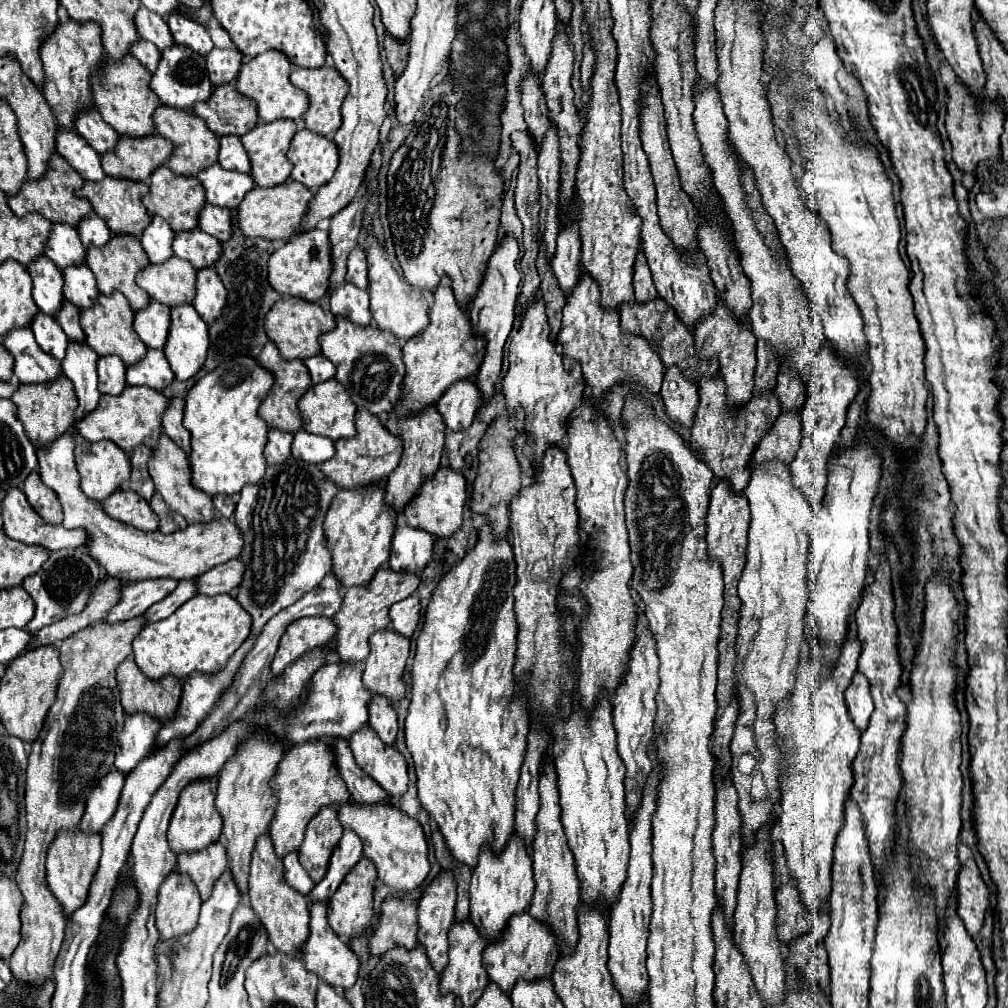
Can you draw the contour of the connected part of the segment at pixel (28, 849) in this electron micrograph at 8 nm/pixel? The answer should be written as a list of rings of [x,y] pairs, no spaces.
[[[174,578],[130,582],[122,588],[120,602],[106,616],[108,622],[100,620],[94,626],[72,634],[58,648],[64,672],[58,680],[56,702],[46,714],[42,734],[32,744],[32,752],[28,754],[26,842],[14,876],[24,896],[24,904],[20,910],[22,940],[10,958],[10,970],[12,976],[24,982],[44,982],[46,978],[52,978],[52,968],[64,940],[66,916],[62,904],[54,898],[46,884],[46,850],[58,830],[78,830],[90,790],[100,778],[104,778],[104,774],[112,770],[116,738],[124,726],[124,710],[120,706],[120,692],[114,676],[116,666],[132,654],[132,640],[146,626],[146,618],[142,614],[152,604],[166,598],[176,586],[178,580]]]

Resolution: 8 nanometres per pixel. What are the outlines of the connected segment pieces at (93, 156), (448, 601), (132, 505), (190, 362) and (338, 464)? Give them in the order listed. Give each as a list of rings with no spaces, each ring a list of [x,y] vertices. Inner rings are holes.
[[[58,126],[58,132],[56,132],[56,152],[60,156],[64,156],[70,162],[70,166],[76,168],[76,172],[84,180],[98,182],[98,180],[102,180],[106,176],[102,166],[100,166],[100,156],[74,130]]]
[[[478,542],[478,546],[472,548],[472,552],[468,552],[464,556],[462,562],[458,562],[436,586],[428,610],[426,610],[426,620],[422,626],[422,634],[418,636],[416,642],[416,656],[414,656],[414,664],[412,664],[412,700],[410,700],[410,708],[408,708],[408,716],[406,716],[406,724],[404,724],[404,740],[406,740],[406,748],[414,760],[414,770],[416,770],[416,786],[418,786],[418,802],[420,806],[428,812],[428,816],[432,820],[436,820],[440,834],[444,836],[446,848],[450,850],[450,854],[474,868],[480,848],[482,846],[494,846],[494,852],[502,852],[506,842],[510,840],[512,832],[514,832],[514,810],[516,810],[516,784],[520,780],[520,766],[524,762],[524,752],[526,752],[526,736],[530,732],[530,720],[526,714],[526,706],[522,706],[522,698],[518,696],[518,688],[514,686],[514,678],[512,678],[512,668],[514,668],[514,658],[516,658],[516,634],[518,634],[518,624],[516,624],[516,616],[514,616],[514,596],[512,596],[512,588],[516,582],[516,574],[514,574],[514,554],[512,554],[512,546],[506,542],[502,542],[502,546],[490,546],[490,542]]]
[[[118,490],[118,492],[110,494],[102,502],[102,508],[114,520],[130,524],[138,530],[144,530],[144,532],[158,530],[158,516],[152,512],[152,508],[148,506],[148,502],[142,496],[138,496],[130,490]]]
[[[190,304],[170,308],[170,334],[164,344],[166,360],[178,380],[192,378],[204,364],[208,350],[206,322]]]
[[[356,410],[356,436],[336,442],[336,454],[320,466],[320,470],[340,488],[356,488],[374,482],[384,482],[402,456],[402,438],[390,434],[382,420],[368,410]]]

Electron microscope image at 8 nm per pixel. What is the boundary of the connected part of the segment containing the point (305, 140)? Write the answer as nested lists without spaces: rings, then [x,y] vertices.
[[[306,128],[294,134],[286,158],[294,166],[290,178],[310,190],[326,184],[338,168],[338,150],[334,142]]]

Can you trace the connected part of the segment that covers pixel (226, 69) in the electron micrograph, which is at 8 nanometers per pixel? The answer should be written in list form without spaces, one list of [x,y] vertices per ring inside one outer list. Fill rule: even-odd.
[[[212,48],[206,56],[206,70],[212,86],[228,84],[236,80],[236,74],[242,66],[242,54],[234,48]]]

